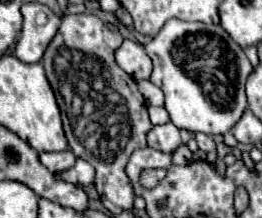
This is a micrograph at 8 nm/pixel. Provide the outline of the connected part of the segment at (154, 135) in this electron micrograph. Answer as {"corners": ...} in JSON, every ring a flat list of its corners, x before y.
{"corners":[[165,123,165,125,155,125,151,127,149,135,147,135,147,145,151,149,159,149,165,153,173,153,179,145,181,145,181,137,179,137,179,129,173,127,173,123]]}

